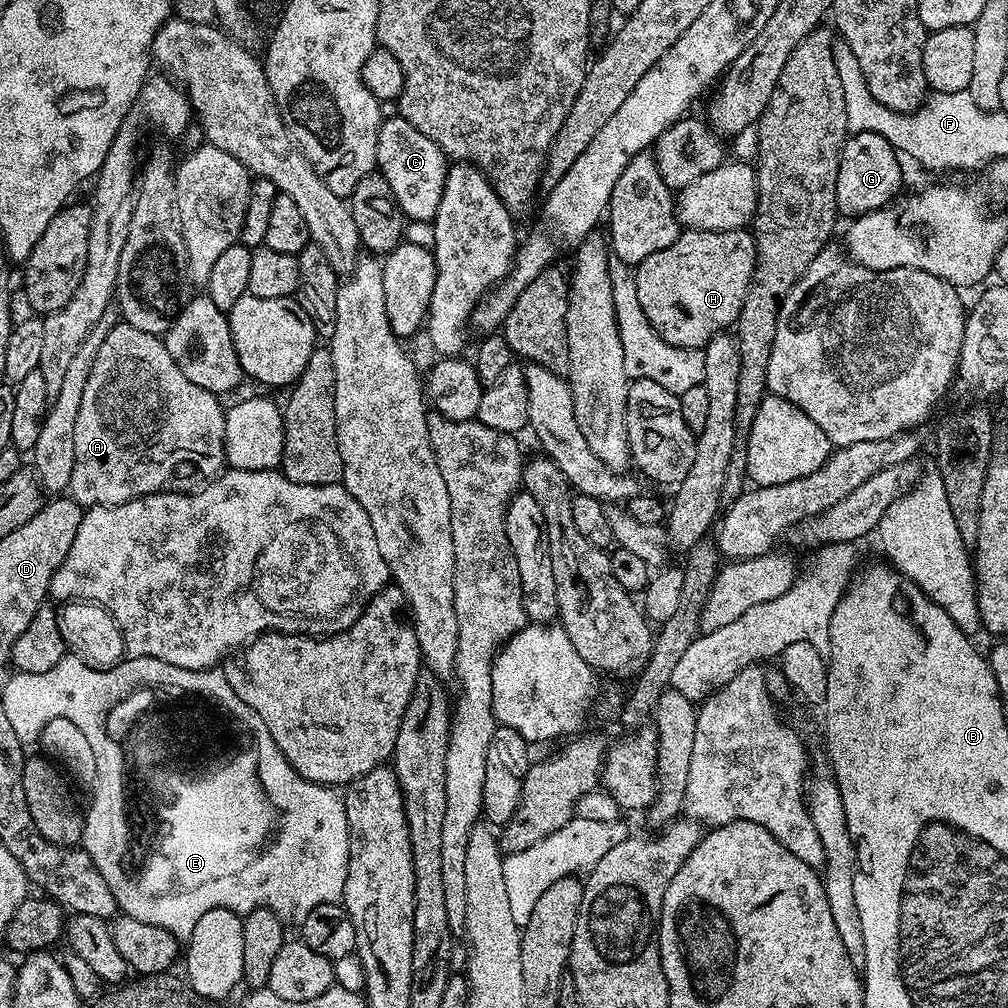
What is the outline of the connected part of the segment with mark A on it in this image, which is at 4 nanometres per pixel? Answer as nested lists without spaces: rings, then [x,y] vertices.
[[[123,322],[116,323],[106,334],[102,346],[98,350],[98,358],[94,358],[94,366],[90,370],[90,379],[86,382],[86,391],[82,394],[82,407],[78,410],[78,423],[74,425],[74,468],[70,475],[70,482],[67,491],[71,499],[80,503],[80,507],[87,510],[99,504],[121,504],[137,500],[139,496],[149,496],[151,492],[159,492],[167,489],[172,480],[172,471],[179,464],[184,464],[187,460],[192,460],[197,456],[200,459],[200,472],[204,478],[212,478],[225,471],[226,461],[224,459],[224,439],[226,438],[226,422],[224,414],[225,405],[220,405],[221,397],[215,392],[202,390],[202,386],[194,386],[182,370],[170,358],[170,350],[166,350],[163,339],[154,334],[146,334],[146,330],[137,330],[135,326],[130,326]]]

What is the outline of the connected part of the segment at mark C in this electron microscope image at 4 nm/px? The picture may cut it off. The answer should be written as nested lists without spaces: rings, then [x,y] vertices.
[[[393,114],[389,120],[388,117],[381,119],[378,130],[376,168],[386,178],[386,182],[390,182],[392,198],[409,221],[424,220],[424,222],[430,222],[436,217],[438,202],[442,200],[444,179],[448,176],[449,167],[450,160],[444,155],[444,151],[433,140],[426,138],[426,134],[422,134],[422,130],[414,130],[414,126],[410,126],[410,122],[406,122],[403,116]]]

